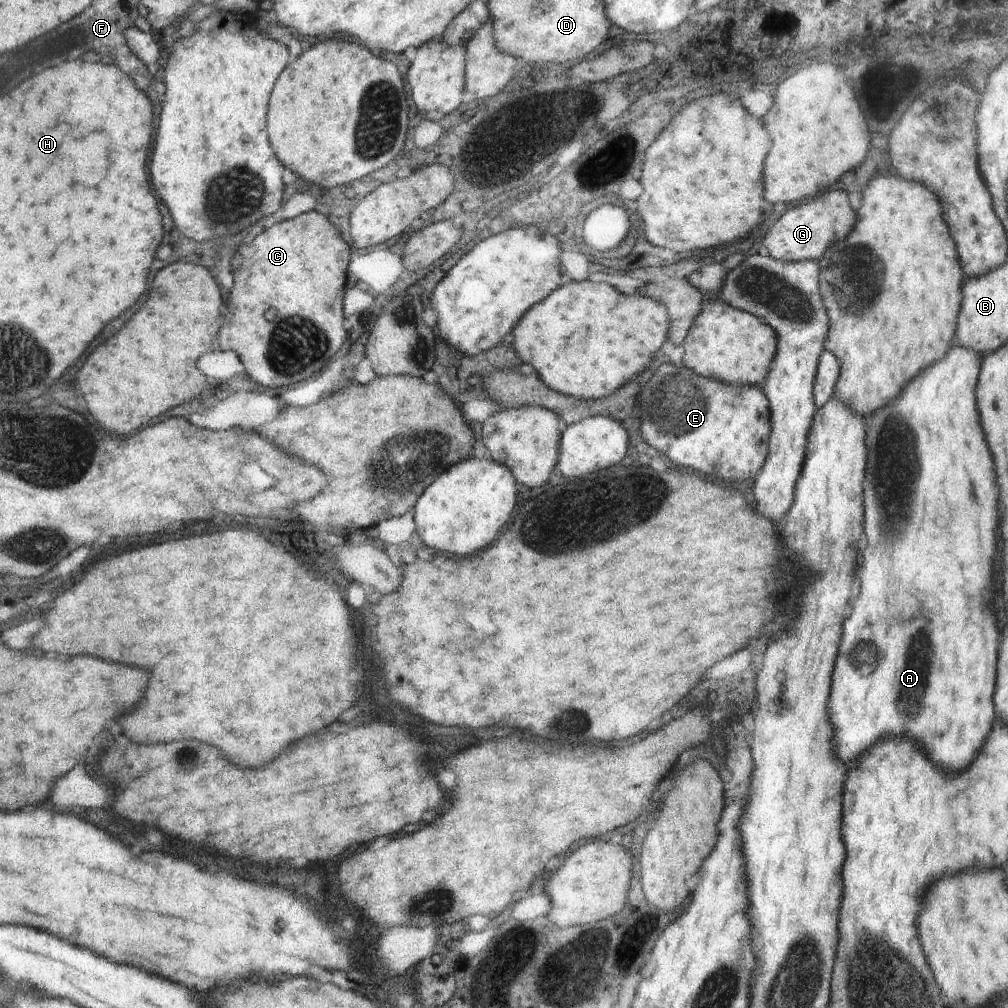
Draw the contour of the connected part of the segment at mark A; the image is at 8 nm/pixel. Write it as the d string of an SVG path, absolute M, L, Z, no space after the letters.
M953 344L948 354L942 360L936 361L929 369L925 369L917 377L912 378L897 397L895 401L887 404L885 407L878 409L874 414L871 414L866 420L866 435L865 443L867 446L867 467L863 486L863 503L864 503L864 534L866 534L866 548L862 552L862 568L858 572L860 576L860 590L858 596L854 600L854 610L852 616L844 622L844 634L842 634L842 644L840 644L840 654L836 660L836 668L832 671L831 676L831 693L828 701L829 719L831 720L834 731L834 750L837 759L842 760L846 766L849 766L851 760L859 759L859 756L867 754L872 747L875 747L882 739L887 739L890 735L908 735L909 739L914 739L918 748L922 746L924 752L930 756L932 762L936 762L942 770L948 772L958 772L967 769L971 762L979 755L980 749L992 730L992 722L994 722L994 704L992 704L992 694L996 688L996 654L998 654L998 628L996 628L996 618L992 608L992 564L994 564L994 556L996 556L996 528L998 528L998 490L996 490L996 474L994 474L994 464L984 440L984 432L980 424L980 413L978 412L975 390L979 379L979 372L981 369L981 359L977 352L965 349Z

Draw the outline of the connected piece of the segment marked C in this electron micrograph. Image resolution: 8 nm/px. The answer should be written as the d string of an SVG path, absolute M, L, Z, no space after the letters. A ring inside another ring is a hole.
M315 210L286 222L278 222L262 234L256 252L244 254L242 262L231 270L234 274L234 312L220 328L220 348L234 350L246 366L250 378L258 384L270 388L298 384L300 380L320 372L346 340L346 330L342 328L342 296L346 270L352 257L351 243L346 234L340 236L330 222L333 222L330 217Z

